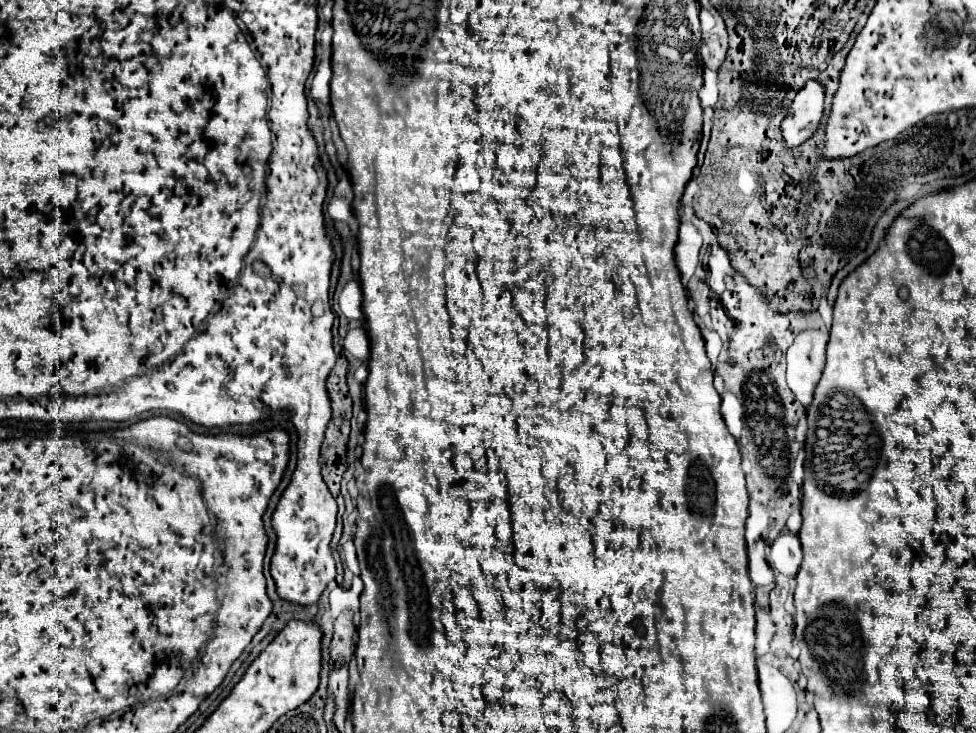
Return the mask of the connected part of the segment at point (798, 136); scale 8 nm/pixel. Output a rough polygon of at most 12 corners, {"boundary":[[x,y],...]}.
{"boundary":[[807,82],[781,130],[787,148],[809,140],[823,118],[825,88]]}

